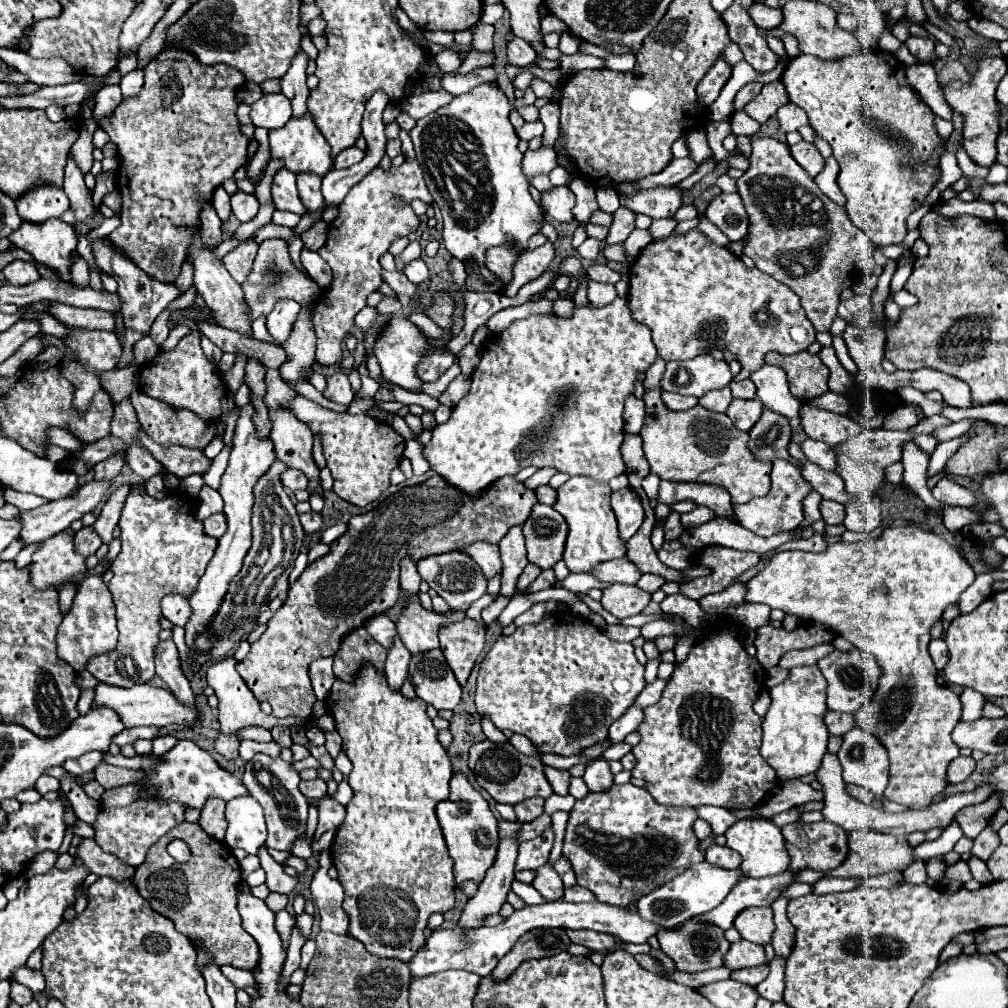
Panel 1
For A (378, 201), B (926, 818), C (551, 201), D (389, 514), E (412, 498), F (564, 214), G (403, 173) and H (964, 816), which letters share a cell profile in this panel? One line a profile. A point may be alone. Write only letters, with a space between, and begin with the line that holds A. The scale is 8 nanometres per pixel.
A G
B
C F
D E
H

